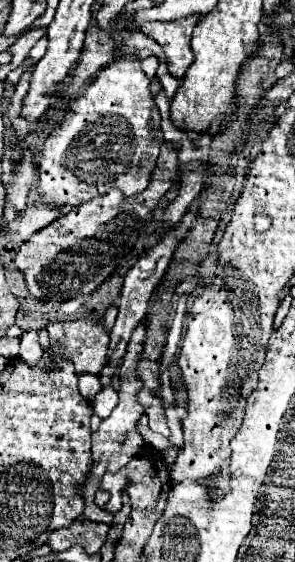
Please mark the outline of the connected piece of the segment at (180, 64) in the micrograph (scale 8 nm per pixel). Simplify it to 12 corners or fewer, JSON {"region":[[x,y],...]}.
{"region":[[199,17],[143,25],[165,55],[183,77],[193,61],[191,31]]}

